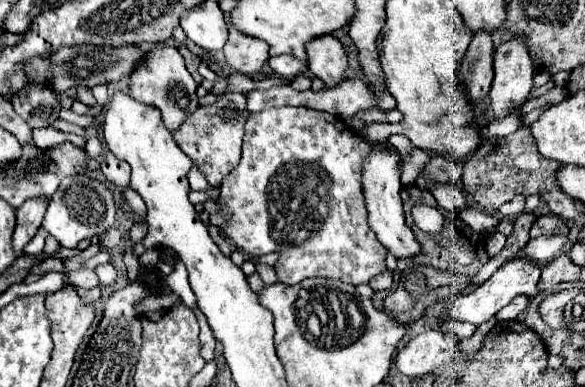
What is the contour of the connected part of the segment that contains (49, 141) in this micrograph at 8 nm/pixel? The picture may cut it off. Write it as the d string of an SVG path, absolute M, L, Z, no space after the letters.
M52 127L34 129L33 137L36 140L38 148L42 149L50 148L65 141L72 142L76 146L80 146L80 148L84 148L86 145L83 137L73 133L62 132Z

